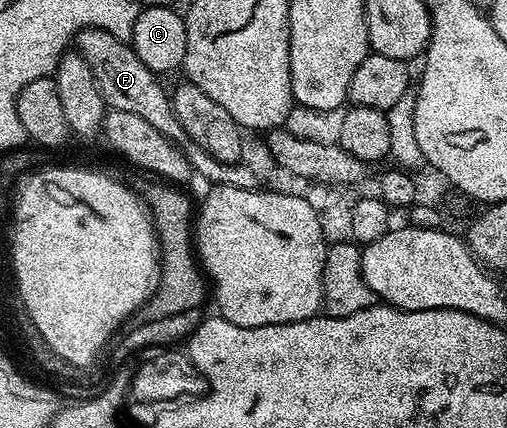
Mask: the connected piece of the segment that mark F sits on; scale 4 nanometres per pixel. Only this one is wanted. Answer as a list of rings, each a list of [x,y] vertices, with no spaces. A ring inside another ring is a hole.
[[[86,27],[76,36],[76,51],[84,57],[84,61],[88,61],[96,77],[96,85],[100,85],[100,93],[107,108],[136,113],[136,117],[144,117],[148,125],[160,129],[160,133],[164,133],[164,137],[168,137],[173,143],[182,145],[187,142],[184,129],[170,104],[167,88],[162,88],[162,83],[158,80],[161,78],[150,71],[148,65],[140,61],[140,57],[136,57],[134,48],[127,40],[118,39],[99,27]]]

